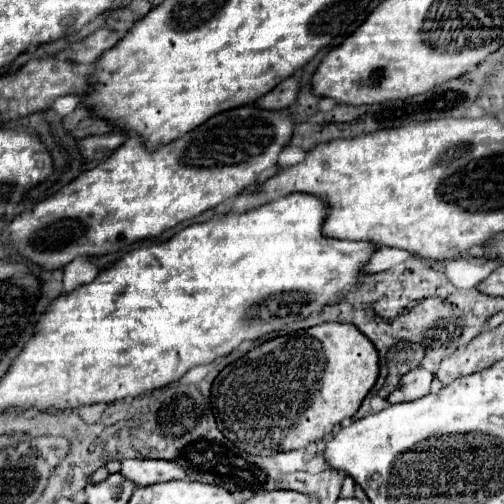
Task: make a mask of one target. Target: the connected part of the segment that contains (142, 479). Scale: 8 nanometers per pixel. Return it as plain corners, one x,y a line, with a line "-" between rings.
122,460
120,474
140,486
186,478
184,468
170,460

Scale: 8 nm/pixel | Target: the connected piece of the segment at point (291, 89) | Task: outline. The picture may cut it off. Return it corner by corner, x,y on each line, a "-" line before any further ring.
288,78
282,80
272,92
262,96
258,102
254,102
254,106
260,110
282,110
294,104
296,94
298,94
298,78

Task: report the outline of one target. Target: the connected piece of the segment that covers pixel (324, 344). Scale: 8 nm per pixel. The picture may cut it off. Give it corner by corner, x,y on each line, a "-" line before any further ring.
318,324
300,338
278,336
268,340
244,358
226,366
212,384
212,412
220,432
240,450
256,456
272,456
278,452
298,450
310,442
318,442
332,434
334,426
352,418
366,394
372,390
380,374
380,360
374,344
352,324

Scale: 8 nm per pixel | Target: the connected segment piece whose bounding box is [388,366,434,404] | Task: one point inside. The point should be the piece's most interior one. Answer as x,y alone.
415,384

